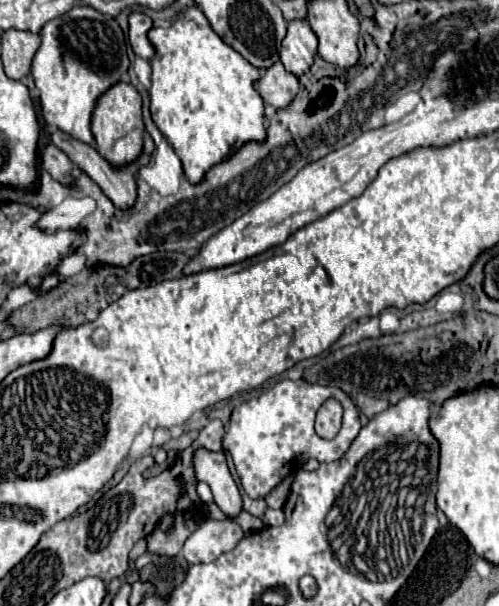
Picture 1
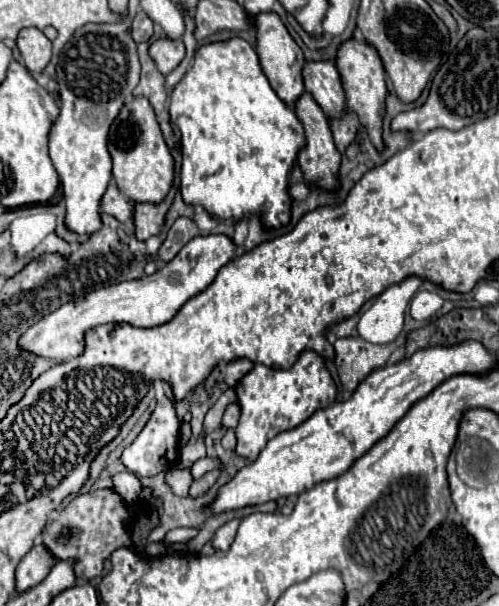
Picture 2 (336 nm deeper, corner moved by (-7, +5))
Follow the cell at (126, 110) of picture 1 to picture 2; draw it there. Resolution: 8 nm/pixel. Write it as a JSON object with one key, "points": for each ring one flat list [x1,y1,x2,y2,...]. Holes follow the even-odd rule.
{"points":[[131,98,111,124,109,154,113,158,113,178,119,190,133,202,159,204,173,182,173,158,165,146,155,112,147,98]]}

